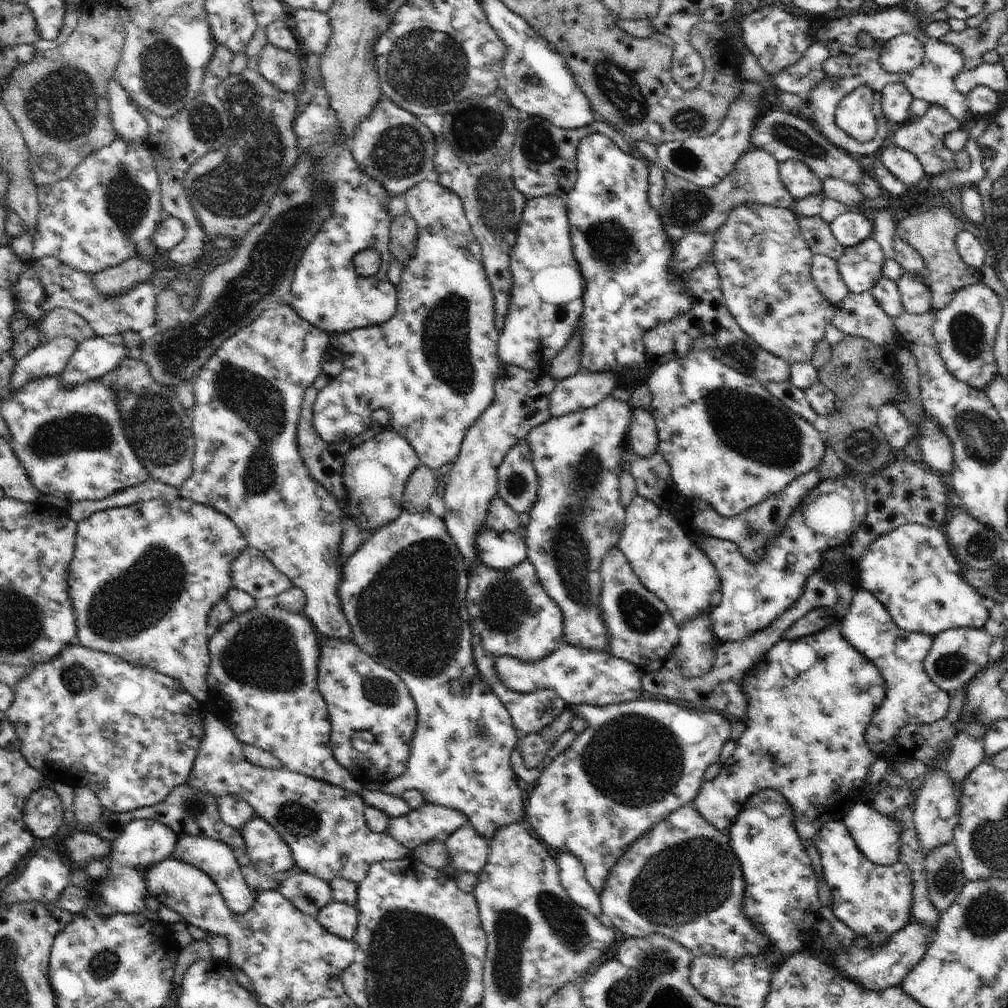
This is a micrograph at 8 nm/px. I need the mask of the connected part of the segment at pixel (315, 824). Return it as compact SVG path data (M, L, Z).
M210 707L207 708L204 716L204 736L200 740L196 760L186 783L204 794L212 794L216 800L224 796L240 796L244 802L248 802L255 816L266 820L282 836L295 859L296 869L308 872L328 883L335 879L360 883L368 876L368 870L372 864L400 860L413 854L406 846L402 846L398 840L394 840L388 834L375 833L368 829L364 816L364 808L367 805L360 794L354 794L350 790L333 786L324 780L317 780L285 768L266 769L248 762L244 758L244 745L240 743L232 730L219 720L218 715Z

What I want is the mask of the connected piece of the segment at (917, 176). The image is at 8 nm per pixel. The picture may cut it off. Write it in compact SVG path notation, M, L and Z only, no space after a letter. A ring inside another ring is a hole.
M896 146L884 147L877 159L890 174L896 176L908 188L918 185L925 176L920 162L908 150Z

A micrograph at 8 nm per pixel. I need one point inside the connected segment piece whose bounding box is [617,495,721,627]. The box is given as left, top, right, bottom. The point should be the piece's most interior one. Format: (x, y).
(671, 566)

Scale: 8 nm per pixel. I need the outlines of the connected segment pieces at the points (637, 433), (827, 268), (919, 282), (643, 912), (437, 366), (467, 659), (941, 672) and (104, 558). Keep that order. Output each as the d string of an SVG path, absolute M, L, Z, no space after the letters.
M632 409L632 422L628 430L631 453L640 458L650 458L657 453L659 439L653 416L645 409Z
M814 255L812 258L812 278L814 278L820 293L834 306L842 302L849 294L848 286L838 272L837 260L828 256Z
M905 273L898 278L897 284L905 311L922 315L933 308L931 289L918 274Z
M685 805L678 808L675 812L672 812L668 817L665 817L664 820L660 820L652 830L648 830L646 834L640 836L632 846L628 846L628 850L620 856L620 862L616 862L616 864L612 866L612 870L608 872L604 890L600 892L599 896L602 913L610 918L616 931L626 937L646 938L646 936L650 936L650 934L662 934L662 936L668 936L668 938L672 938L674 942L682 944L694 957L706 954L707 956L722 956L722 958L744 958L744 956L764 954L764 952L768 952L768 948L770 948L768 936L766 936L766 934L760 934L760 930L756 930L756 928L752 926L752 922L746 920L746 916L744 916L742 898L744 898L745 889L746 882L744 882L742 868L740 868L740 862L738 862L738 858L732 851L728 832L714 828L712 824L708 824L708 822L704 820L702 814L699 814L694 808Z
M425 179L416 184L411 190L408 190L404 194L404 200L406 200L406 214L410 214L417 224L418 242L416 242L414 258L412 258L412 262L408 262L403 268L401 280L397 286L396 312L392 319L383 322L377 328L360 328L344 333L330 333L330 344L336 346L342 352L342 356L344 356L344 368L336 378L332 378L328 386L324 386L320 390L312 408L312 424L314 424L314 430L322 438L324 444L338 444L338 442L342 442L346 438L354 438L354 436L364 434L373 424L370 416L378 409L386 410L390 412L390 429L396 430L400 436L404 436L412 444L412 448L416 450L421 464L428 466L432 471L436 471L442 466L456 461L468 428L480 418L480 414L494 400L496 394L494 384L496 384L496 380L500 376L501 368L497 348L501 332L498 332L496 326L494 326L494 318L496 318L494 296L491 294L492 288L490 288L490 282L488 282L486 272L484 272L481 245L472 233L470 224L465 216L462 200L458 198L458 194L454 194L448 188L444 188L437 181L432 182Z
M427 509L425 512L411 514L403 511L396 520L392 520L390 524L382 526L379 530L372 532L372 538L364 542L359 550L356 550L346 565L343 566L343 579L338 586L338 596L340 596L340 604L344 610L344 616L350 624L351 635L356 646L360 646L365 654L374 658L375 662L384 664L389 670L392 670L404 682L404 685L410 690L410 695L416 704L417 709L417 728L414 732L412 740L412 748L410 748L410 759L404 774L394 778L391 782L382 783L380 791L384 794L401 796L408 790L420 790L427 803L438 804L445 808L460 810L462 814L466 814L468 823L472 824L472 828L488 842L492 842L494 834L508 824L518 822L520 818L524 818L525 804L522 801L522 788L518 786L518 779L514 774L511 766L511 754L518 742L517 730L514 727L512 718L504 704L492 692L490 686L482 678L482 674L478 671L474 664L472 651L472 630L470 629L470 620L465 606L467 588L469 586L469 572L466 570L464 558L460 556L456 542L448 535L444 518L436 516Z
M984 627L980 629L956 628L940 632L934 637L932 647L924 660L924 670L936 686L951 694L962 686L967 686L980 670L989 665L988 650L993 639Z
M179 497L174 502L166 502L166 500L158 498L158 500L136 502L132 506L110 508L92 514L90 518L86 518L86 520L82 520L82 522L77 524L75 544L74 556L69 565L70 570L68 570L70 600L74 604L78 628L75 643L107 654L114 654L128 662L131 666L146 666L161 674L170 676L176 682L180 682L182 688L189 694L192 694L198 702L207 706L210 694L208 684L206 684L210 664L208 642L211 635L208 625L208 614L212 612L212 608L218 602L225 600L227 590L234 588L232 586L230 568L232 568L234 558L248 546L246 538L244 538L238 526L228 516L192 500Z

